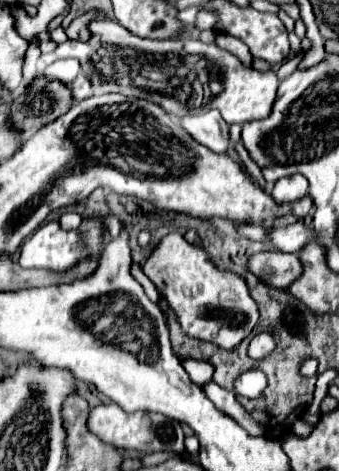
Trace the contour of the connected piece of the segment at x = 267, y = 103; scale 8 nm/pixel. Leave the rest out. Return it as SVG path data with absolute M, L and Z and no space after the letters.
M95 20L89 30L91 38L87 42L67 40L55 52L43 54L43 60L55 62L59 58L77 58L81 62L81 70L91 80L95 94L119 92L125 96L147 98L159 104L173 118L203 114L217 108L227 124L243 124L271 114L279 86L279 78L273 70L259 72L245 66L231 52L193 38L163 42L139 38L115 20Z

